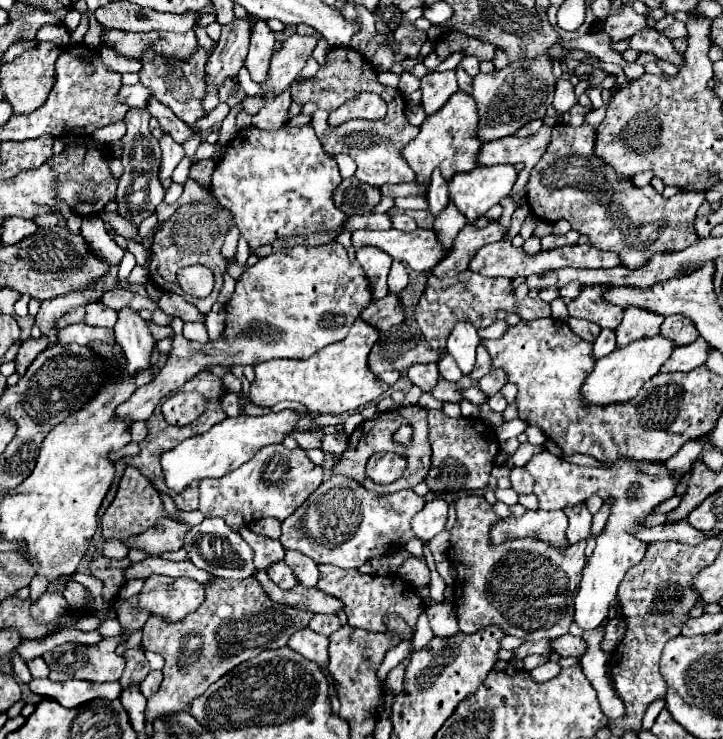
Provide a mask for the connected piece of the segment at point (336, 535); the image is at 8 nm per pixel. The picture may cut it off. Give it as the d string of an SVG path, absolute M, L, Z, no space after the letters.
M332 475L308 497L308 503L304 503L304 507L300 507L300 511L296 511L296 513L292 513L292 517L284 519L280 543L284 545L284 549L304 551L304 555L314 559L316 563L332 563L342 569L358 569L372 557L400 551L414 537L410 521L424 505L426 505L426 499L416 495L412 489L380 495L374 491L366 491L358 481L347 476Z

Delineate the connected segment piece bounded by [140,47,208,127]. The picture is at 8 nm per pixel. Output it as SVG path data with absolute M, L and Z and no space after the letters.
M200 47L196 49L196 57L188 59L188 63L164 63L164 59L152 59L152 55L144 55L140 63L144 65L140 71L140 83L152 87L154 97L170 107L178 119L182 119L186 125L194 125L198 119L206 117L206 111L202 109L202 99L204 99L204 65L206 65L208 53L202 51Z

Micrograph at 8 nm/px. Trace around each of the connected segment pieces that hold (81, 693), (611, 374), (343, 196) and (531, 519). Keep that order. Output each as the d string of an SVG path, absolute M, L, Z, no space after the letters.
M32 679L28 689L34 695L54 699L64 707L78 707L92 699L118 699L122 693L120 681L114 683L92 683L92 681L50 681L50 679Z
M656 335L656 337L632 341L630 345L612 351L610 355L596 361L594 371L588 375L588 381L584 381L584 387L582 387L584 399L594 405L610 405L610 403L622 403L622 401L636 397L640 387L648 379L652 379L654 375L660 373L660 367L668 361L668 357L672 355L674 349L676 349L674 341L670 341L662 335Z
M356 177L342 179L342 183L336 187L336 191L332 195L334 205L346 215L370 213L378 205L380 197L382 197L382 193L378 187L360 183Z
M526 511L522 517L502 519L496 527L492 527L492 543L502 543L504 539L522 539L528 535L536 535L546 543L552 543L558 549L566 549L564 529L568 527L568 517L564 511Z

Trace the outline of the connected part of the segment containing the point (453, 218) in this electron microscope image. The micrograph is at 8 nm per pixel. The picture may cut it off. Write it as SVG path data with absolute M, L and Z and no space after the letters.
M448 201L448 205L444 207L444 211L440 211L440 215L436 215L434 221L434 229L438 233L438 239L442 245L450 247L454 237L458 235L458 231L466 225L468 221L464 219L464 215L456 209L456 205L452 201Z

